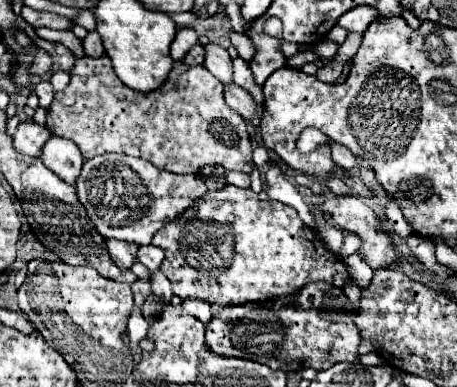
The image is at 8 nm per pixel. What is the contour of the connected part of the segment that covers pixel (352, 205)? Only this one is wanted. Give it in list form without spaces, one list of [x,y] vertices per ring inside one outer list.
[[[336,195],[334,199],[324,199],[320,203],[314,205],[314,209],[318,211],[326,211],[330,215],[334,215],[334,223],[340,225],[342,229],[348,229],[348,231],[354,231],[360,239],[362,239],[362,247],[360,247],[360,255],[366,259],[366,263],[372,267],[372,269],[380,269],[380,267],[386,267],[394,261],[400,259],[400,255],[394,251],[394,245],[392,245],[392,239],[388,237],[388,233],[380,227],[374,211],[358,197],[358,195]]]

